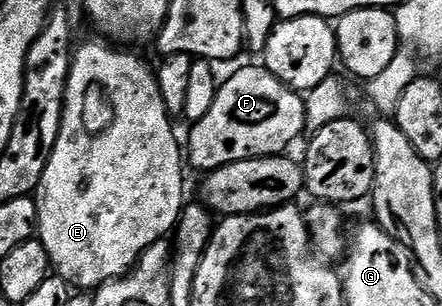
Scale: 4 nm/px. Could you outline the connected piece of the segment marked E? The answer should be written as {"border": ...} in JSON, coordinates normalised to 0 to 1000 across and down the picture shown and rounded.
{"border":[[[251,137],[190,141],[170,157],[163,186],[163,222],[154,242],[149,317],[145,320],[145,379],[131,435],[131,461],[113,500],[113,526],[95,565],[95,592],[81,608],[77,647],[81,657],[81,722],[90,797],[118,856],[118,886],[147,925],[172,944],[215,944],[253,912],[267,912],[290,895],[321,840],[321,827],[339,801],[364,791],[371,765],[387,758],[407,722],[407,696],[421,673],[416,650],[416,546],[412,529],[412,480],[398,471],[398,441],[389,431],[391,392],[367,330],[367,304],[357,291],[351,229],[326,193],[296,180],[296,163],[265,160]]]}

